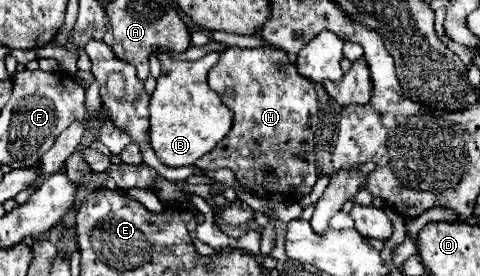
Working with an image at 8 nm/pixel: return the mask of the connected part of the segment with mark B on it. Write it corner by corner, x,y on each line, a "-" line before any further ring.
160,52
162,66
156,90
150,98
150,146
162,164
170,168
192,166
200,156
210,152
232,128
232,110
226,108
220,96
208,86
208,70
216,64
218,54
210,52
196,62
174,60
170,54

